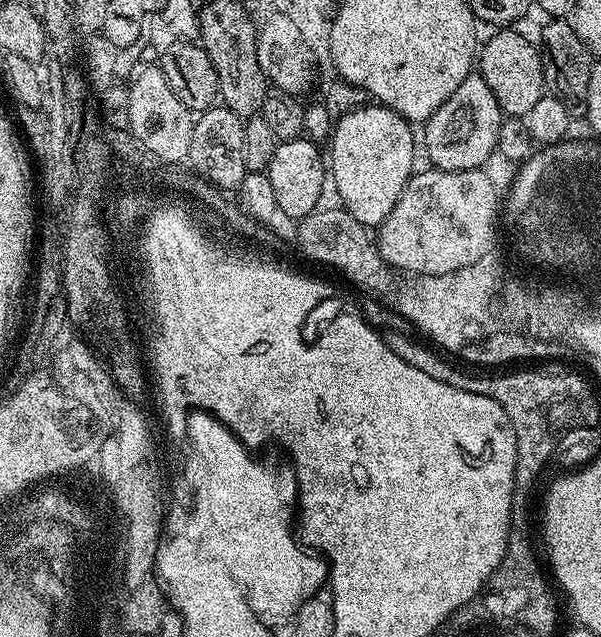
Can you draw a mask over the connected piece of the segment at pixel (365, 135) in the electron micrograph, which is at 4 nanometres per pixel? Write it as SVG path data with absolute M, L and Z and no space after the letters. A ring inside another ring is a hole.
M355 106L335 122L328 140L328 175L344 210L368 229L374 229L392 213L400 193L415 174L416 131L392 109L369 106Z

